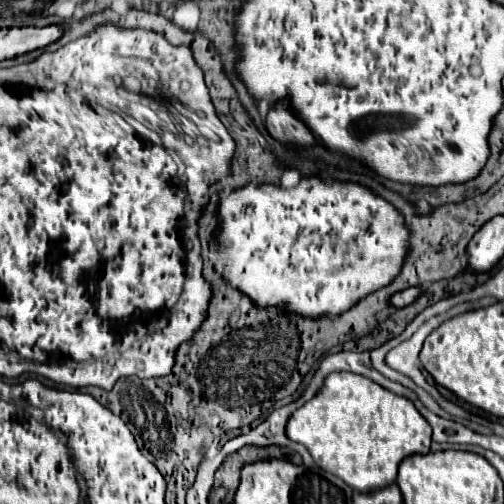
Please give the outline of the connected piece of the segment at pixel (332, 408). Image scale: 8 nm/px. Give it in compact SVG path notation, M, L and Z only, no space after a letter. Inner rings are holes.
M331 372L319 392L297 412L291 414L291 420L287 424L287 436L291 436L291 440L295 442L301 442L309 450L317 466L351 484L353 490L371 492L395 482L397 468L403 458L411 454L429 452L431 426L409 398L387 392L383 386L367 380L365 376L355 376L349 372Z

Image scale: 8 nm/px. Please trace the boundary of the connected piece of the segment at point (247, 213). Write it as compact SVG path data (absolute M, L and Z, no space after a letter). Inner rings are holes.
M303 178L295 188L283 190L281 186L257 186L257 182L249 184L243 190L237 192L225 192L221 196L221 232L217 236L217 240L211 244L211 260L215 264L215 268L219 272L223 272L223 276L227 276L229 282L233 282L241 292L249 294L255 302L259 304L275 304L287 312L299 312L305 316L321 316L321 314L341 314L345 310L349 310L357 300L361 300L363 296L367 296L369 292L375 292L379 286L387 286L387 282L391 282L401 268L401 262L405 258L405 248L409 248L409 232L403 226L403 218L401 214L383 198L377 198L375 194L371 194L367 188L357 186L357 184L331 184L329 180L319 180L319 178Z

